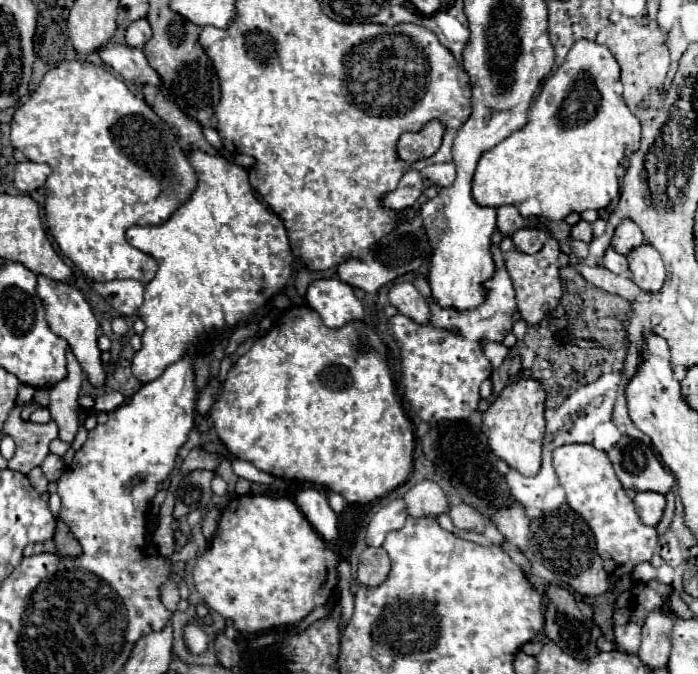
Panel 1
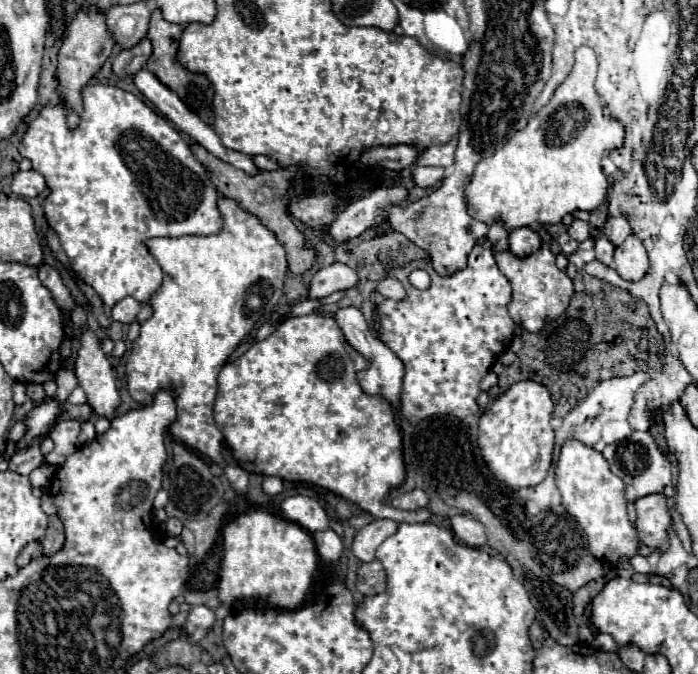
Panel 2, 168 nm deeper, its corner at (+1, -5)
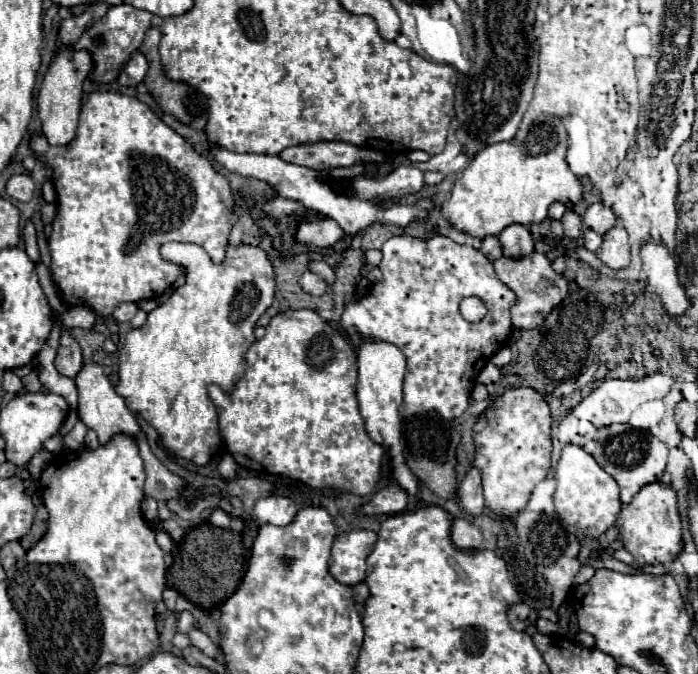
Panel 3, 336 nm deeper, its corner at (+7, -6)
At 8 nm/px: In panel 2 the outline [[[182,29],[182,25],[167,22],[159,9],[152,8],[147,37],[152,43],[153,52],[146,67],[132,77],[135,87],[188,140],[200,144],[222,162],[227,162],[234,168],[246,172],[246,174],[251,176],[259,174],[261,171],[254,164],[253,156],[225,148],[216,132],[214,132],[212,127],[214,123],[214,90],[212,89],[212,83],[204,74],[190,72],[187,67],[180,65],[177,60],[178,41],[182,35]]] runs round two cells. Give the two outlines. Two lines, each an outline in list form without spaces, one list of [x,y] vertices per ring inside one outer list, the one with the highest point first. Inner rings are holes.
[[[152,8],[147,37],[152,43],[153,52],[147,61],[146,69],[152,71],[164,86],[170,88],[171,92],[176,93],[177,96],[181,98],[182,103],[185,104],[193,114],[199,116],[205,124],[212,126],[214,123],[214,90],[212,89],[212,83],[210,83],[210,80],[208,80],[204,74],[190,72],[187,67],[180,65],[177,60],[178,41],[182,35],[182,29],[182,25],[167,22],[159,9]]]
[[[146,67],[140,72],[137,72],[134,77],[132,77],[135,87],[147,98],[155,108],[167,119],[173,123],[174,127],[181,131],[183,136],[186,136],[188,140],[200,144],[208,150],[208,152],[214,154],[216,158],[222,160],[222,162],[227,162],[231,166],[238,170],[242,170],[246,172],[246,174],[250,174],[251,176],[255,176],[259,174],[260,168],[257,168],[257,165],[254,164],[253,156],[250,156],[244,152],[238,152],[236,150],[230,150],[230,148],[225,148],[220,141],[220,138],[217,136],[216,132],[211,125],[205,124],[203,120],[193,114],[188,107],[182,103],[181,98],[177,96],[176,93],[171,92],[170,88],[164,86],[156,75],[152,71],[148,71]]]

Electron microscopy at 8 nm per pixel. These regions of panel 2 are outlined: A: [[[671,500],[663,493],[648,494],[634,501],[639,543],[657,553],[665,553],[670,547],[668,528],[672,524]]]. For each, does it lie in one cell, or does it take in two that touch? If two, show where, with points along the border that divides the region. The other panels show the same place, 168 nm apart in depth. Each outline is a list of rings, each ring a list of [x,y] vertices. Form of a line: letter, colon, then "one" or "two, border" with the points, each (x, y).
A: one

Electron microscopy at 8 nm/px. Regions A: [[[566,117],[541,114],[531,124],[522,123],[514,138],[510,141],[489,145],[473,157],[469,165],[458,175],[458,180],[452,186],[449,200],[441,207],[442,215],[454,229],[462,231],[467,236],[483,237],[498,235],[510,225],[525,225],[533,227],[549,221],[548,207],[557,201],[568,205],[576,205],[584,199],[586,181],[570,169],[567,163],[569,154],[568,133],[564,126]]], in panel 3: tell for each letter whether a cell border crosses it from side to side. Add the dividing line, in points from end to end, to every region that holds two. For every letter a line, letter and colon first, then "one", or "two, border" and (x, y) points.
A: one

